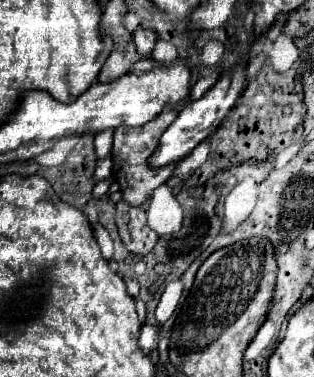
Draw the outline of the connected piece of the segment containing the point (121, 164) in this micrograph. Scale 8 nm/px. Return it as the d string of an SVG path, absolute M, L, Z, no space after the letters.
M165 108L155 120L151 120L149 124L143 124L139 128L131 128L131 126L119 126L115 130L115 140L113 140L113 150L117 150L119 154L113 154L113 170L115 176L119 176L119 184L121 184L121 192L123 192L123 200L127 204L133 206L141 206L147 198L151 198L151 194L169 182L169 178L173 176L173 170L177 164L169 164L163 168L151 168L149 166L149 156L155 152L161 134L167 130L167 126L175 120L175 112L171 108Z

